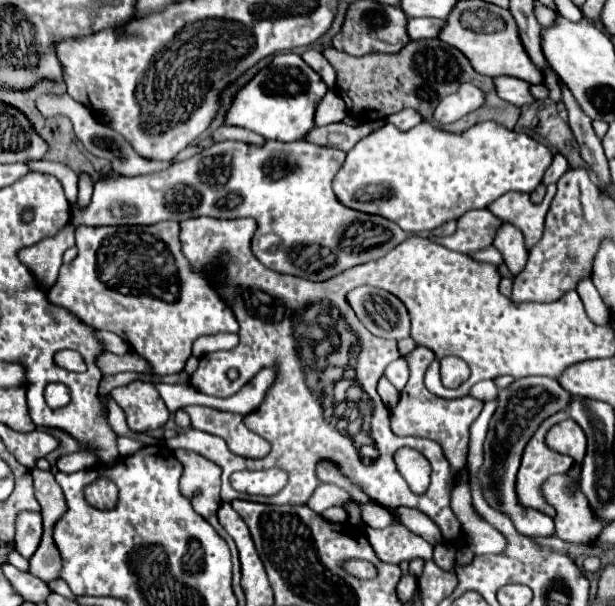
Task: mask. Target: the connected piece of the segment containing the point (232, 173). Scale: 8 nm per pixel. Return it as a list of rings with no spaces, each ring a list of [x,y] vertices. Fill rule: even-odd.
[[[64,114],[72,120],[74,124],[74,132],[76,138],[84,144],[86,150],[96,152],[96,156],[106,158],[112,162],[112,170],[120,172],[120,174],[128,174],[128,176],[116,176],[116,178],[100,178],[94,184],[94,194],[90,204],[79,211],[77,202],[71,204],[70,222],[56,234],[56,236],[48,236],[42,238],[38,244],[32,244],[28,248],[22,248],[20,260],[24,264],[28,264],[34,272],[36,278],[40,278],[42,282],[46,282],[46,286],[50,288],[56,278],[58,278],[58,270],[62,266],[62,252],[75,246],[75,229],[77,226],[104,226],[104,224],[156,224],[162,220],[188,220],[188,218],[196,218],[196,216],[212,216],[212,218],[256,218],[258,222],[258,230],[252,238],[252,252],[256,254],[256,258],[282,274],[294,274],[300,278],[308,278],[308,280],[328,280],[334,278],[336,274],[376,260],[384,254],[388,254],[388,250],[392,250],[394,246],[402,244],[410,234],[404,232],[400,226],[396,226],[394,222],[382,218],[382,216],[372,216],[372,214],[364,214],[358,210],[352,210],[344,204],[338,202],[334,190],[332,190],[332,180],[336,176],[336,172],[342,168],[346,152],[332,148],[332,146],[318,146],[314,142],[306,142],[306,140],[294,140],[294,142],[276,142],[276,140],[266,140],[264,146],[256,146],[256,144],[246,144],[246,142],[236,142],[236,140],[224,140],[224,142],[216,142],[210,148],[206,148],[204,152],[184,160],[184,162],[176,162],[170,166],[170,162],[158,162],[158,160],[148,160],[142,158],[130,142],[126,142],[116,130],[104,126],[102,118],[96,118],[92,114]],[[158,166],[170,166],[168,170],[156,172]],[[264,236],[276,236],[280,244],[270,244],[266,246],[262,240]]]

